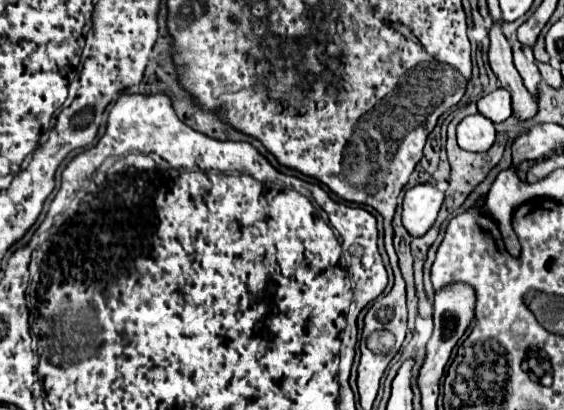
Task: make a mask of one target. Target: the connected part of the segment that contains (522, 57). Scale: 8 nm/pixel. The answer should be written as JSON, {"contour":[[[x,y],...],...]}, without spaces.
{"contour":[[[514,46],[514,66],[518,68],[518,72],[522,76],[526,90],[532,92],[532,96],[536,98],[538,84],[542,82],[542,76],[538,72],[538,66],[536,66],[532,52],[522,52],[522,50],[518,50],[518,46]]]}

